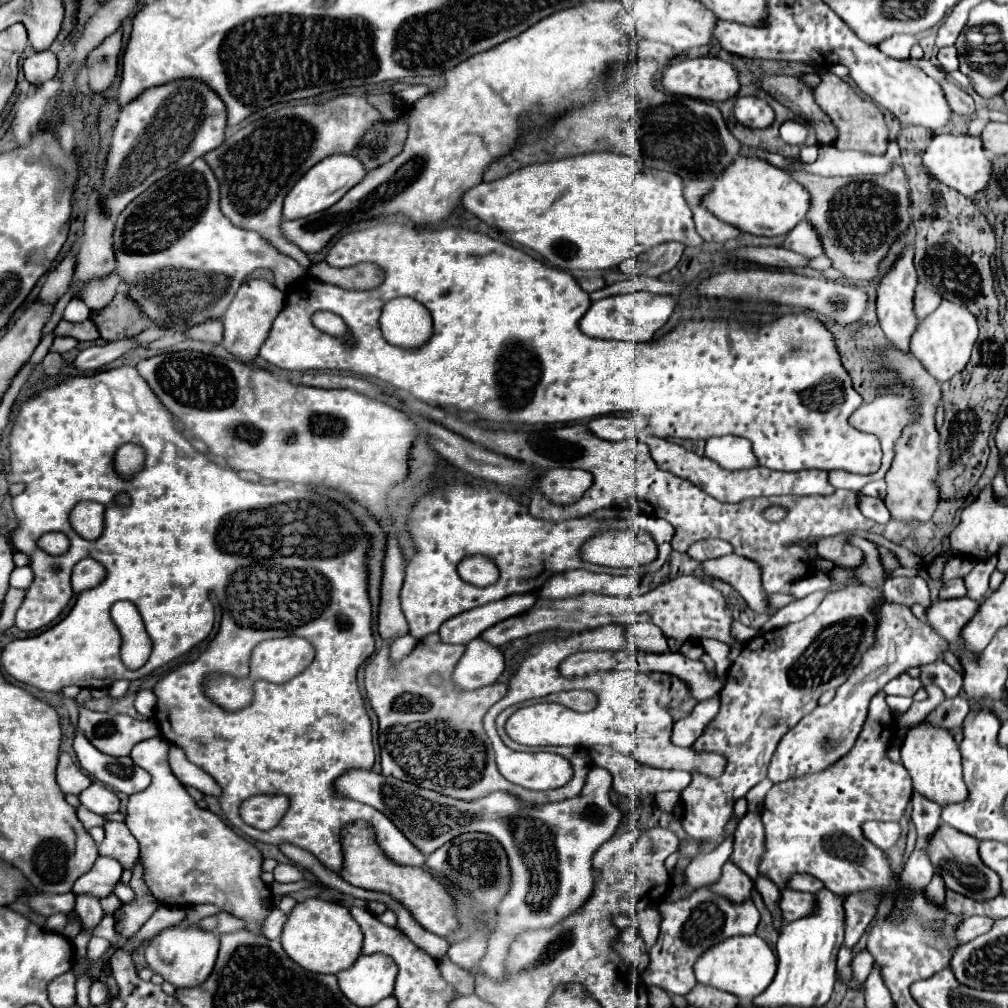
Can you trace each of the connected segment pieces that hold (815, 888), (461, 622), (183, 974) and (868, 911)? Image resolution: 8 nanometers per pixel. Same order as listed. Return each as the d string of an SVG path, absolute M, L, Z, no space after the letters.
M796 875L792 877L792 881L788 883L788 889L796 889L796 891L808 891L808 893L818 893L824 887L824 883L812 875Z
M524 593L524 595L510 595L504 597L496 603L488 603L482 607L476 607L468 613L460 613L452 619L448 619L442 627L440 627L440 639L444 643L470 643L472 639L480 637L480 633L484 633L488 627L496 625L498 621L504 621L508 617L520 615L524 611L528 611L534 605L536 597L534 593Z
M174 925L158 935L154 935L144 949L144 959L148 967L162 975L164 981L172 983L174 987L192 987L200 985L212 973L212 965L216 963L216 949L218 949L218 935L200 929L198 925Z
M848 895L844 899L844 931L846 931L844 945L848 949L852 949L860 941L870 921L872 921L872 905L864 905L862 897Z

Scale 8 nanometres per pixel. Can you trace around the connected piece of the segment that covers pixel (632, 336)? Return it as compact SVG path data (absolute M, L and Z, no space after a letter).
M630 293L614 295L600 299L590 305L584 317L578 321L580 331L594 339L616 339L630 343L646 343L652 335L670 319L676 307L676 297L672 295L654 295L654 293Z

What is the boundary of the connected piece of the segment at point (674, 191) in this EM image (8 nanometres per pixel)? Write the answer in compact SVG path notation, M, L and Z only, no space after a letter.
M588 153L580 157L568 157L560 161L536 163L500 181L482 183L468 189L462 197L464 209L480 217L490 227L504 233L514 231L520 237L520 245L540 253L550 265L560 269L602 271L618 267L630 257L660 245L678 241L686 247L700 247L704 239L698 237L692 221L692 211L684 201L684 181L674 173L664 173L646 167L626 155L616 153Z

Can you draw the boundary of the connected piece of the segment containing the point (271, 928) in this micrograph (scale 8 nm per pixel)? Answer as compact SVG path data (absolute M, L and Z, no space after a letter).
M274 907L274 909L270 911L270 915L264 919L260 933L262 933L264 937L268 937L268 939L278 939L280 933L282 933L284 921L286 921L286 915L284 915L280 909Z

